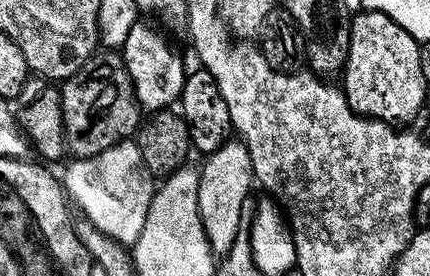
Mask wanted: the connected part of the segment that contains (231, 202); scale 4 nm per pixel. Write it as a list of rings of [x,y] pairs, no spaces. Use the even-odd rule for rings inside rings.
[[[230,139],[223,147],[219,147],[219,151],[208,154],[204,161],[205,166],[200,166],[198,179],[199,215],[202,217],[203,231],[209,240],[210,251],[214,255],[224,255],[231,251],[231,243],[235,243],[243,207],[250,200],[249,188],[254,188],[255,185],[251,155],[240,139]]]

